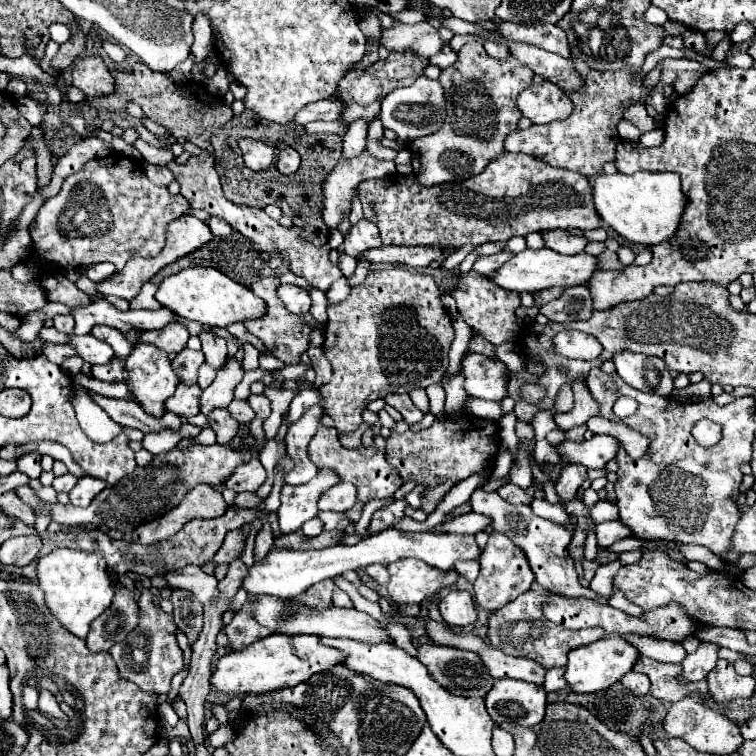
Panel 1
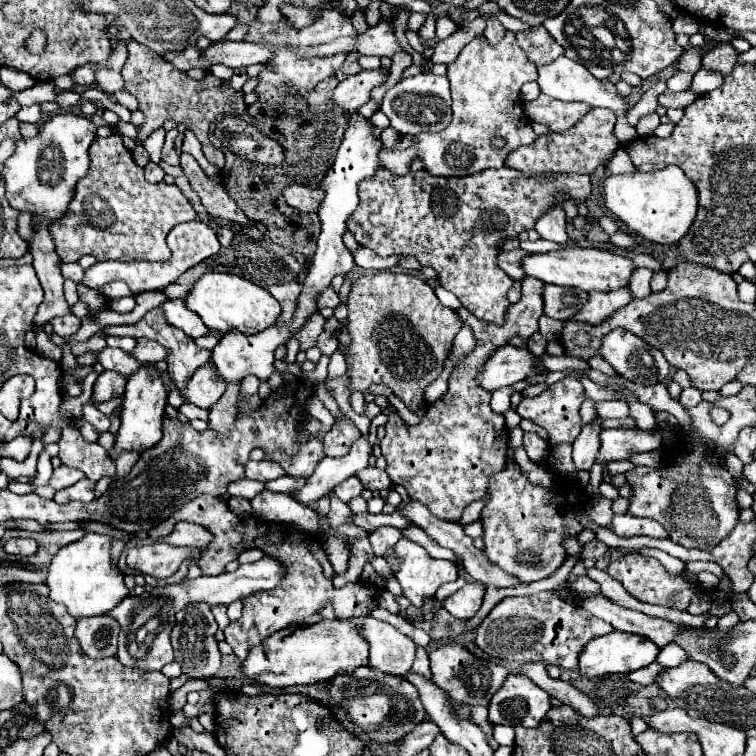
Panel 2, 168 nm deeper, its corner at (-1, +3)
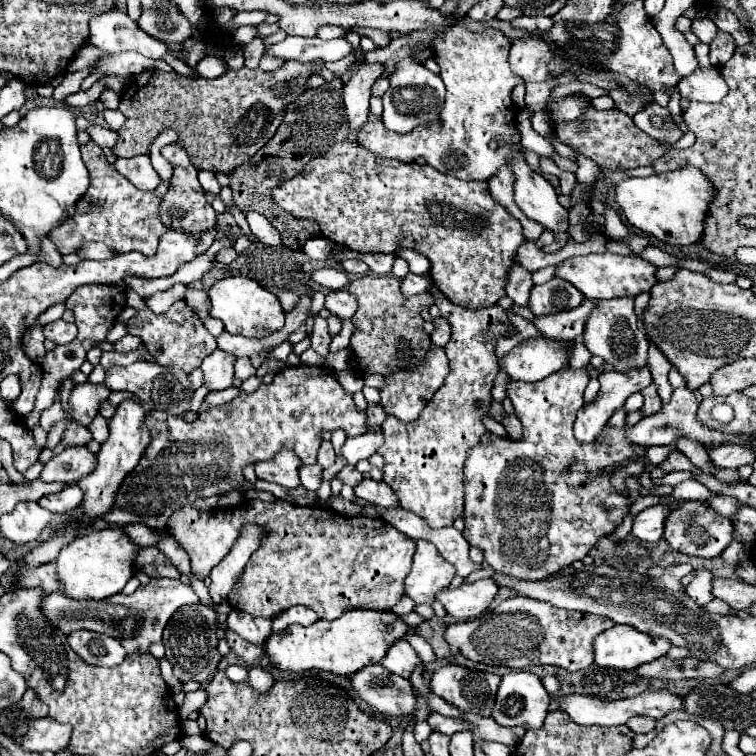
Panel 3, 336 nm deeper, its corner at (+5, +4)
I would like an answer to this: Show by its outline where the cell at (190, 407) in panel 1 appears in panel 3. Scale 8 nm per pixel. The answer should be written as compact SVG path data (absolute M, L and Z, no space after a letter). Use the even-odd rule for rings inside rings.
M219 349L213 355L205 357L205 361L201 363L201 371L203 371L203 381L209 387L209 391L223 391L231 387L233 363L235 363L235 357Z

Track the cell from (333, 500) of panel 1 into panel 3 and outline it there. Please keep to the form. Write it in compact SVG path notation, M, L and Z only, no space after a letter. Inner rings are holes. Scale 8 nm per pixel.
M343 467L343 469L339 471L339 479L341 479L343 485L355 487L355 485L359 485L359 483L363 481L363 475L361 475L355 467Z

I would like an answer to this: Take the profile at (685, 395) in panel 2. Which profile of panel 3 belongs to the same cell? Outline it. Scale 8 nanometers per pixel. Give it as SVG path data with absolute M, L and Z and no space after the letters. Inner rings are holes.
M675 387L671 401L669 401L667 405L663 405L663 409L661 409L659 413L641 419L641 421L639 421L637 425L633 425L633 427L627 427L625 435L627 435L627 439L629 439L631 443L641 445L641 447L645 447L645 449L653 447L653 445L675 445L675 439L677 439L679 435L683 435L683 437L687 437L687 439L693 439L693 441L697 441L697 443L701 443L701 445L705 445L705 447L717 447L717 445L721 445L721 443L737 443L737 445L747 445L747 447L753 447L753 445L755 445L755 443L753 443L751 439L747 439L747 437L735 437L735 435L725 435L725 433L707 429L707 427L705 427L703 423L699 423L697 417L695 417L697 405L699 405L699 403L697 403L695 395L693 395L687 387Z

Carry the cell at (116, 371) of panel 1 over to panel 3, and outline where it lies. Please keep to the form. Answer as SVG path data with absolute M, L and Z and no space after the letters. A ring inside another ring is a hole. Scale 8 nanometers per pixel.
M81 383L81 385L75 385L71 397L69 397L69 405L71 405L71 413L73 413L73 419L83 423L83 425L89 425L93 421L93 417L97 415L99 407L103 401L107 401L109 397L109 387L105 383Z

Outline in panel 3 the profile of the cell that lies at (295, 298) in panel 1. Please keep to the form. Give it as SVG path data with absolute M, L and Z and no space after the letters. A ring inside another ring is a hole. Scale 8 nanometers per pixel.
M345 289L329 291L329 295L325 297L324 307L339 319L351 319L357 311L357 299Z

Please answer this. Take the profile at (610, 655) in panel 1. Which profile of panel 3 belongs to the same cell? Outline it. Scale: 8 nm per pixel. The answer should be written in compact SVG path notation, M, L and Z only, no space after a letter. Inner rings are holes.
M613 625L595 637L595 665L609 669L637 669L643 663L663 657L671 643L653 639L629 625Z

